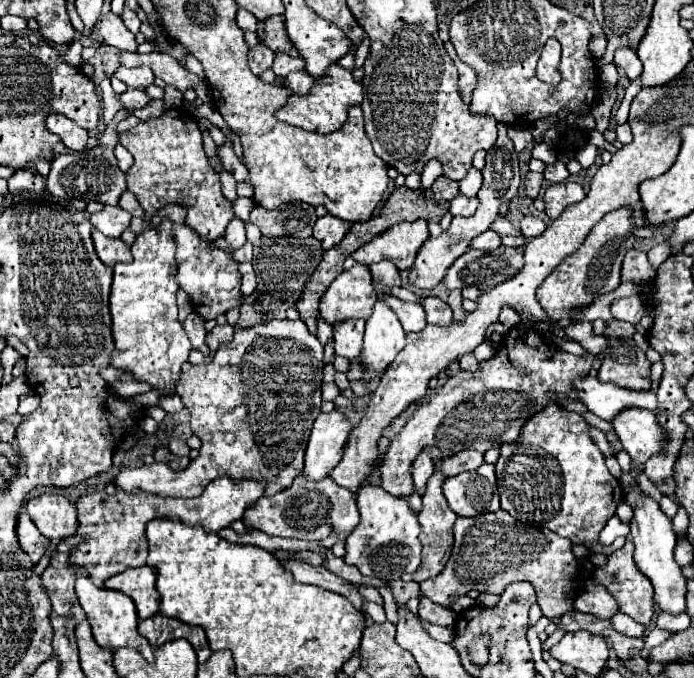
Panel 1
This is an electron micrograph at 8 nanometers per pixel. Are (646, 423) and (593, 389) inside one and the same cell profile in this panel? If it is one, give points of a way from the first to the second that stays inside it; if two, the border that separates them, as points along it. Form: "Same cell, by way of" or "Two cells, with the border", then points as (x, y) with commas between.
Two cells, with the border (612, 421), (616, 419), (616, 417), (620, 415), (621, 412), (628, 411), (629, 408), (634, 407), (640, 408), (644, 411), (651, 411), (656, 414)

